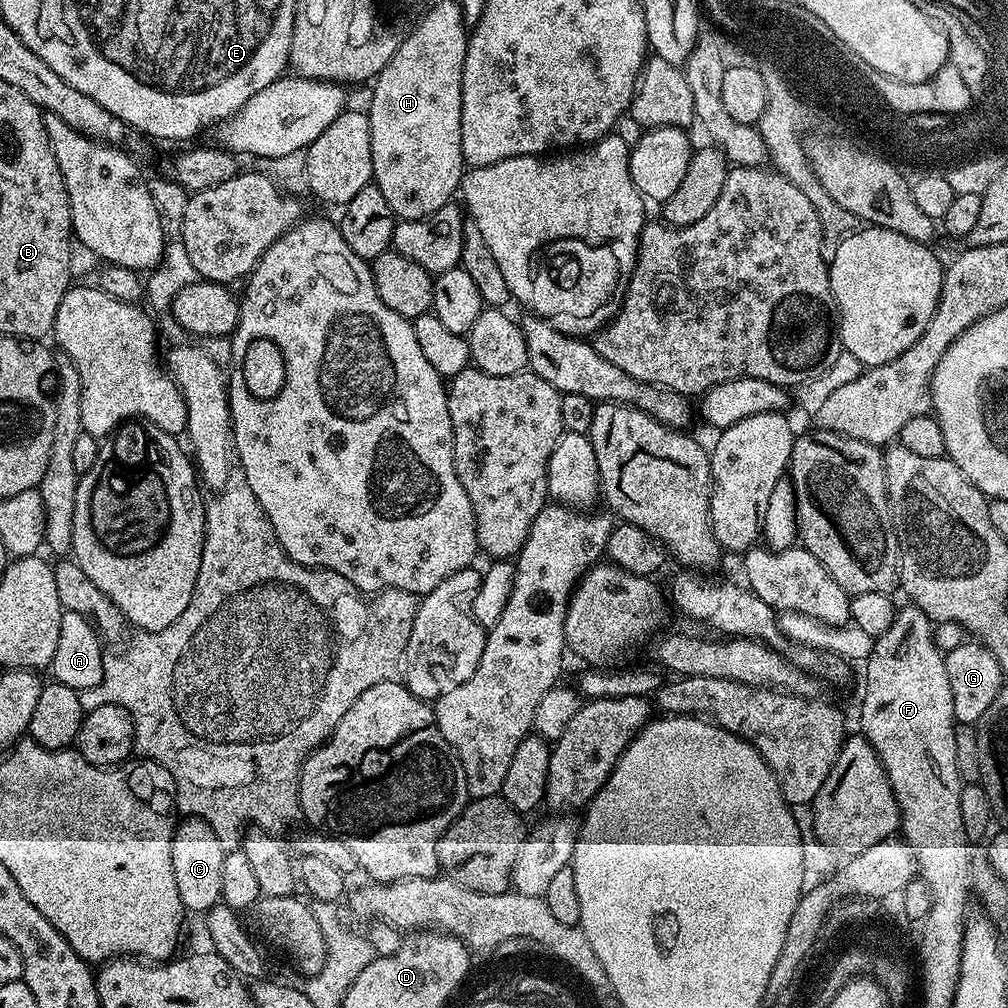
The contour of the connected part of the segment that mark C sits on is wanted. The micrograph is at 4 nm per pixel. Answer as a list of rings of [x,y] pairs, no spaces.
[[[193,815],[184,819],[177,823],[176,833],[172,835],[174,882],[178,882],[178,898],[182,898],[185,909],[189,913],[205,914],[222,900],[222,862],[226,849],[205,820]]]

